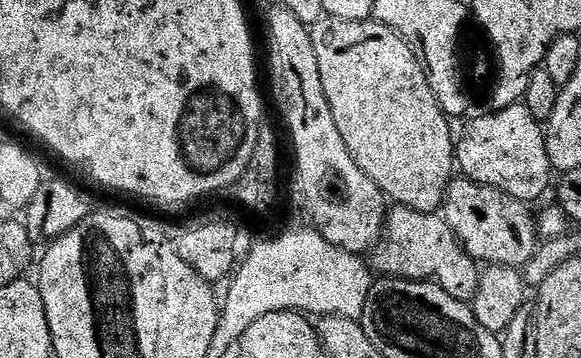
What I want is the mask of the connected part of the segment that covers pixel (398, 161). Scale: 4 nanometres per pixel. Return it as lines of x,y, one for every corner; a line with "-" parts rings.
325,17
312,28
311,34
323,93
335,125
359,169
375,181
386,200
416,211
436,212
455,175
455,135
453,139
449,132
450,120
437,104
418,52
397,32
376,21
348,23

